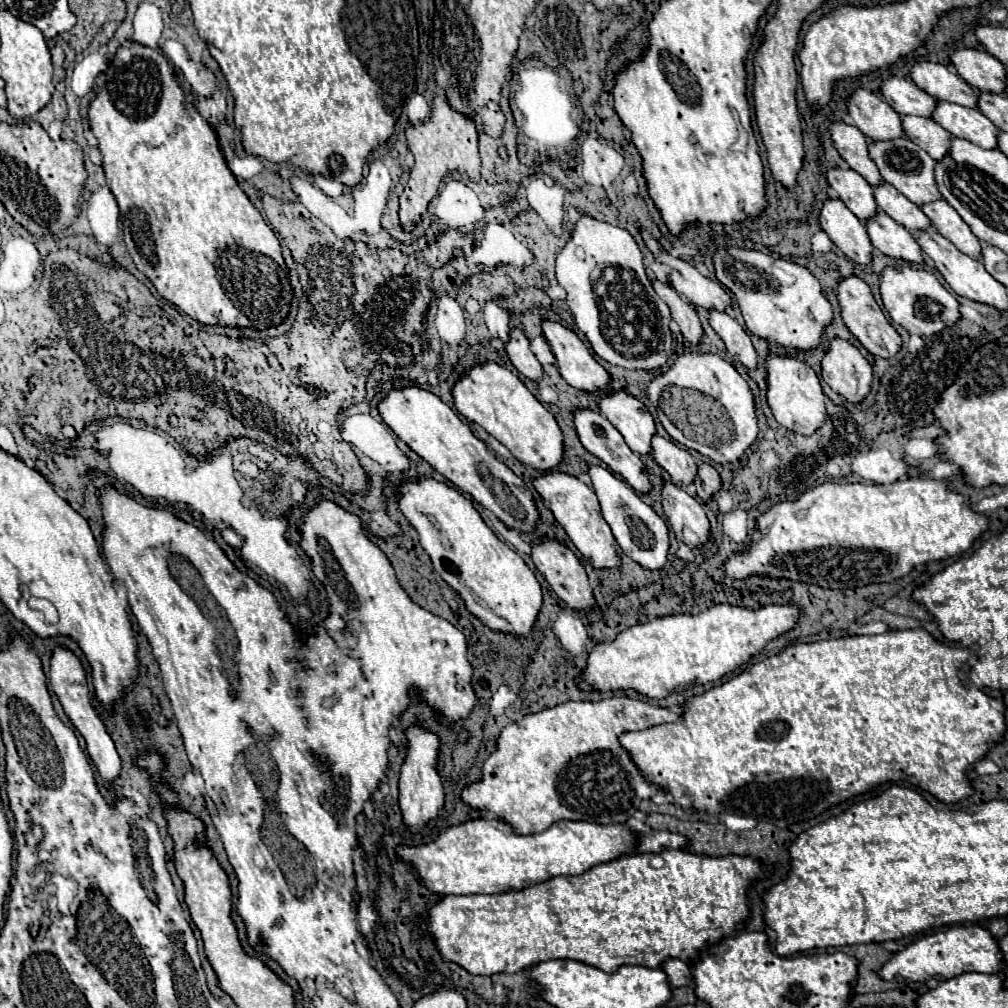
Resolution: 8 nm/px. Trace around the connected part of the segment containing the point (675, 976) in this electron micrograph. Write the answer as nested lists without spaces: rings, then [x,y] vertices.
[[[670,958],[664,962],[664,972],[668,974],[668,980],[670,980],[670,986],[686,986],[692,982],[692,968],[690,964],[682,962],[682,960],[676,960],[676,958]]]

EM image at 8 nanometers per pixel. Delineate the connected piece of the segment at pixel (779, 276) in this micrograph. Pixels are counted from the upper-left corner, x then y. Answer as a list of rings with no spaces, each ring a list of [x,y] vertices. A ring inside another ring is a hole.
[[[726,248],[724,254],[714,256],[714,268],[716,268],[716,278],[738,298],[738,306],[746,320],[748,330],[766,342],[782,346],[786,352],[814,350],[820,344],[824,328],[832,324],[832,306],[824,298],[820,282],[800,264],[774,258],[772,254],[764,254],[760,250]]]

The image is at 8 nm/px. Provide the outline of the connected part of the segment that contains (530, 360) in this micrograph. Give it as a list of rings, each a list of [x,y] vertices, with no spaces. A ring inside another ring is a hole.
[[[514,328],[514,330],[510,332],[510,340],[508,340],[508,344],[506,344],[506,352],[508,352],[508,356],[510,356],[510,362],[514,364],[514,368],[516,368],[522,376],[526,376],[528,380],[534,380],[534,382],[542,378],[544,370],[542,370],[540,362],[536,360],[534,352],[530,350],[528,338],[526,338],[518,328]]]

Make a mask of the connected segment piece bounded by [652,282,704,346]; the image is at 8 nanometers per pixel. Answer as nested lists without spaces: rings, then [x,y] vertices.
[[[654,282],[652,286],[654,286],[656,294],[668,304],[668,308],[670,308],[670,312],[672,312],[672,320],[678,324],[680,332],[684,334],[684,338],[686,338],[692,346],[700,344],[700,338],[702,338],[704,330],[702,330],[702,324],[700,324],[700,318],[698,318],[694,306],[688,304],[688,302],[682,302],[682,298],[680,298],[680,296],[676,294],[676,290],[670,288],[670,286],[664,286],[664,284],[660,284],[660,282]]]

